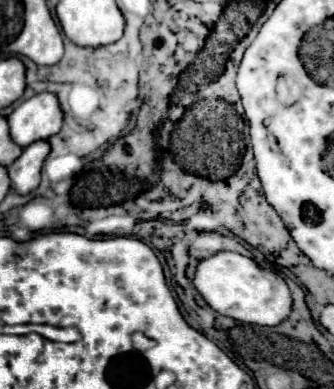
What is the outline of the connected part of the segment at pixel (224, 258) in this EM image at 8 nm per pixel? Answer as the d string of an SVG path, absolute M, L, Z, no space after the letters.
M218 252L206 260L200 260L194 274L194 288L218 314L246 324L280 324L292 308L292 296L286 282L272 270L260 268L252 258L236 252Z

